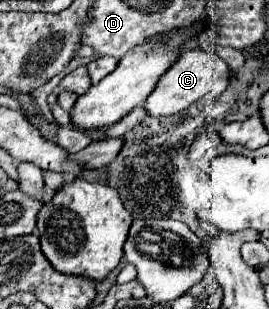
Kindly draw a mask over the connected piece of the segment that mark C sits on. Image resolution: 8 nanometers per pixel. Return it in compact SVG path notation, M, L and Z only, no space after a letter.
M199 49L185 51L159 77L159 81L157 81L155 89L151 91L151 95L147 97L143 109L151 117L165 117L165 115L181 113L183 109L187 109L191 103L199 101L207 93L221 95L225 91L225 87L229 85L229 79L231 79L231 71L229 71L229 67L221 59L217 59L213 55L207 55L205 51L199 51Z

